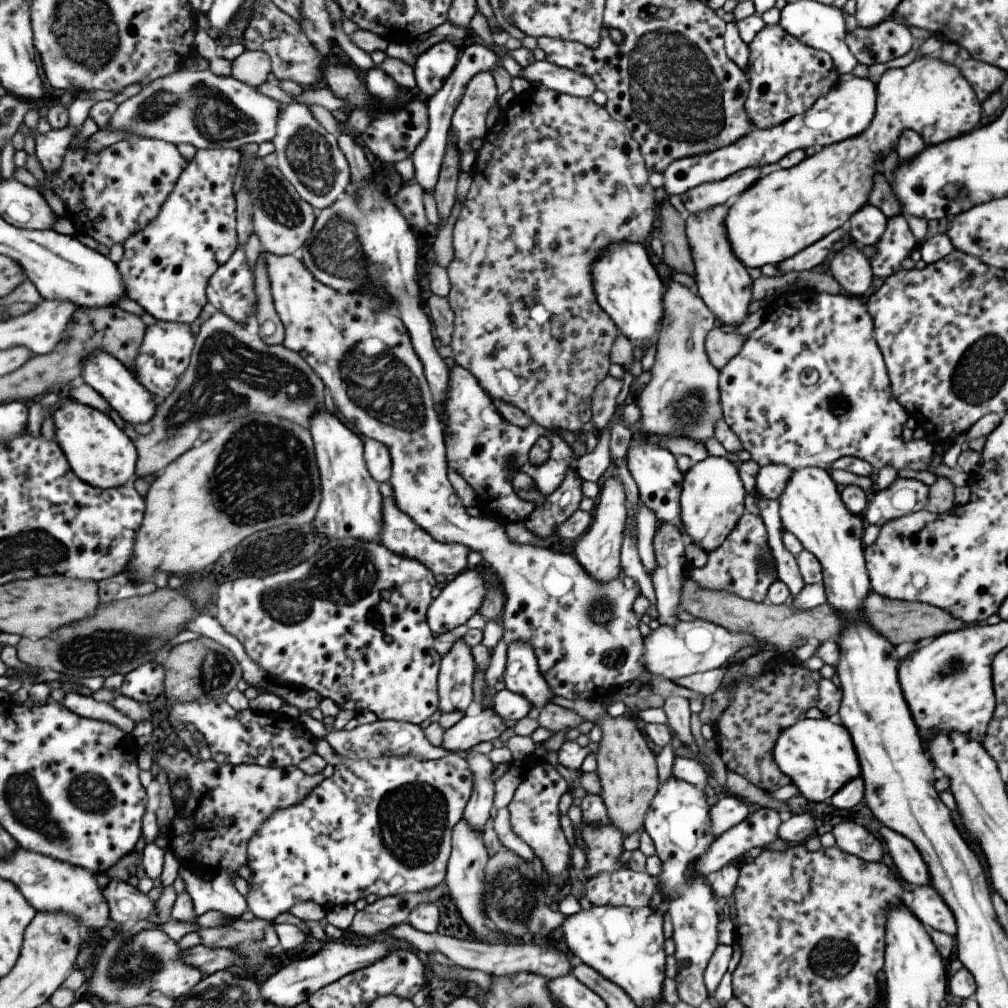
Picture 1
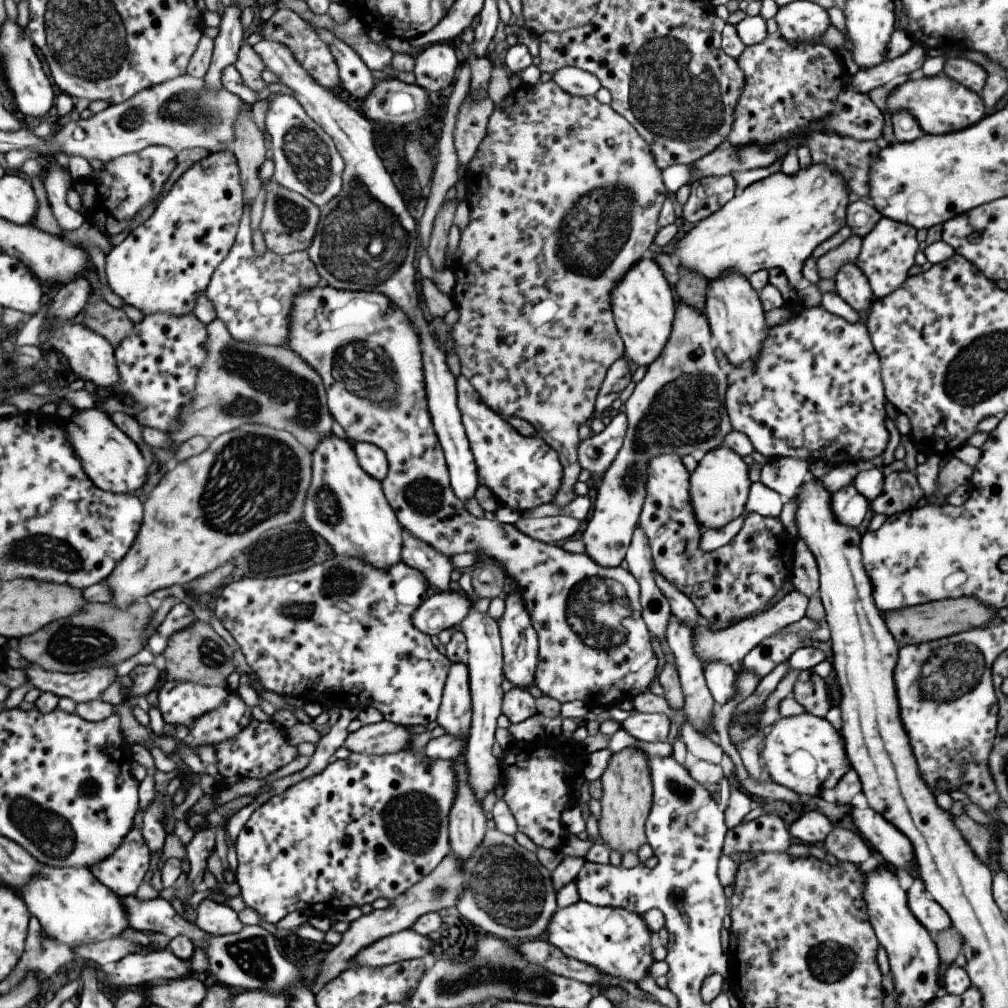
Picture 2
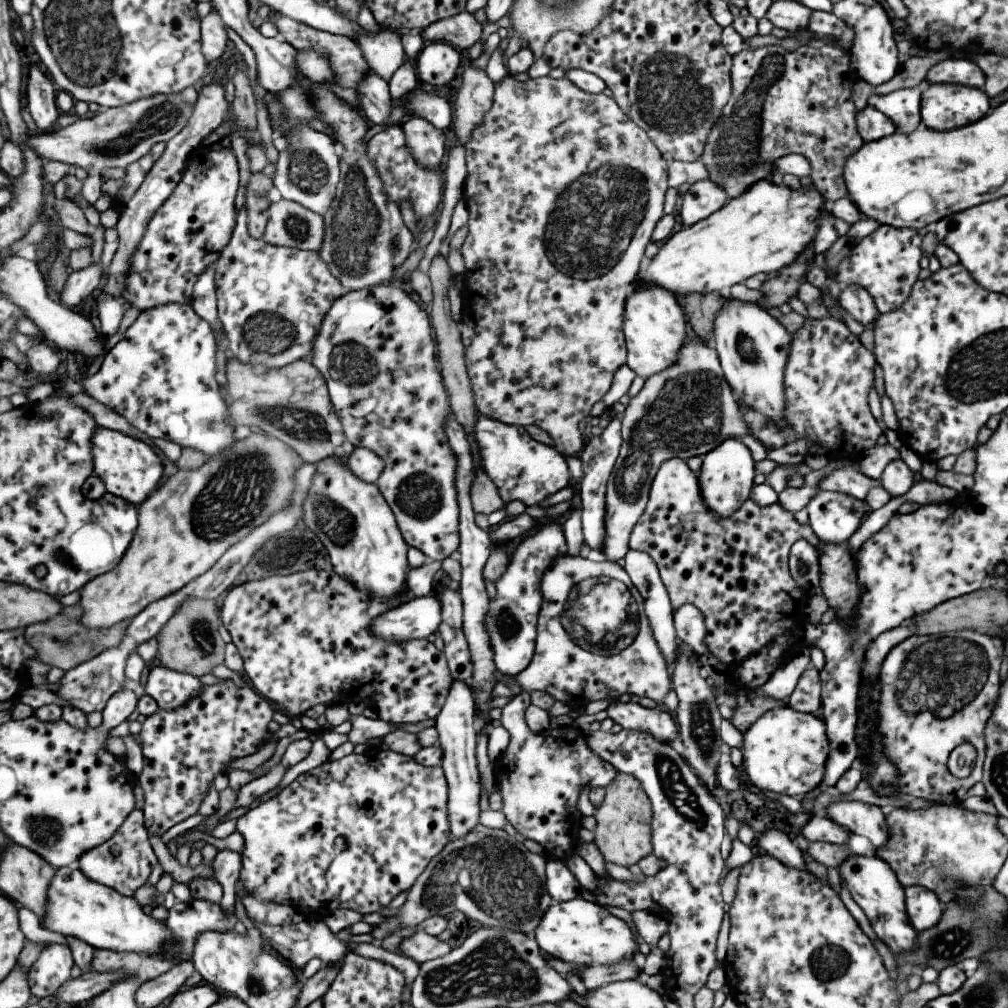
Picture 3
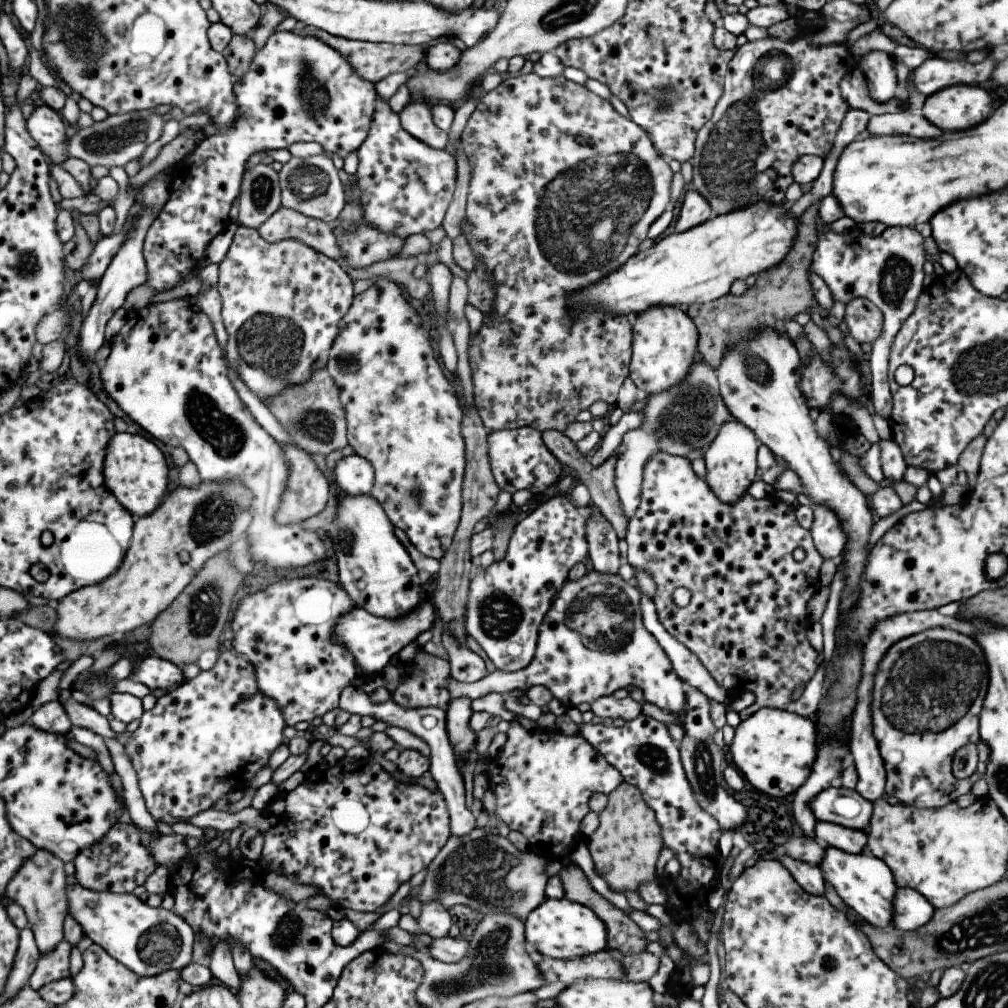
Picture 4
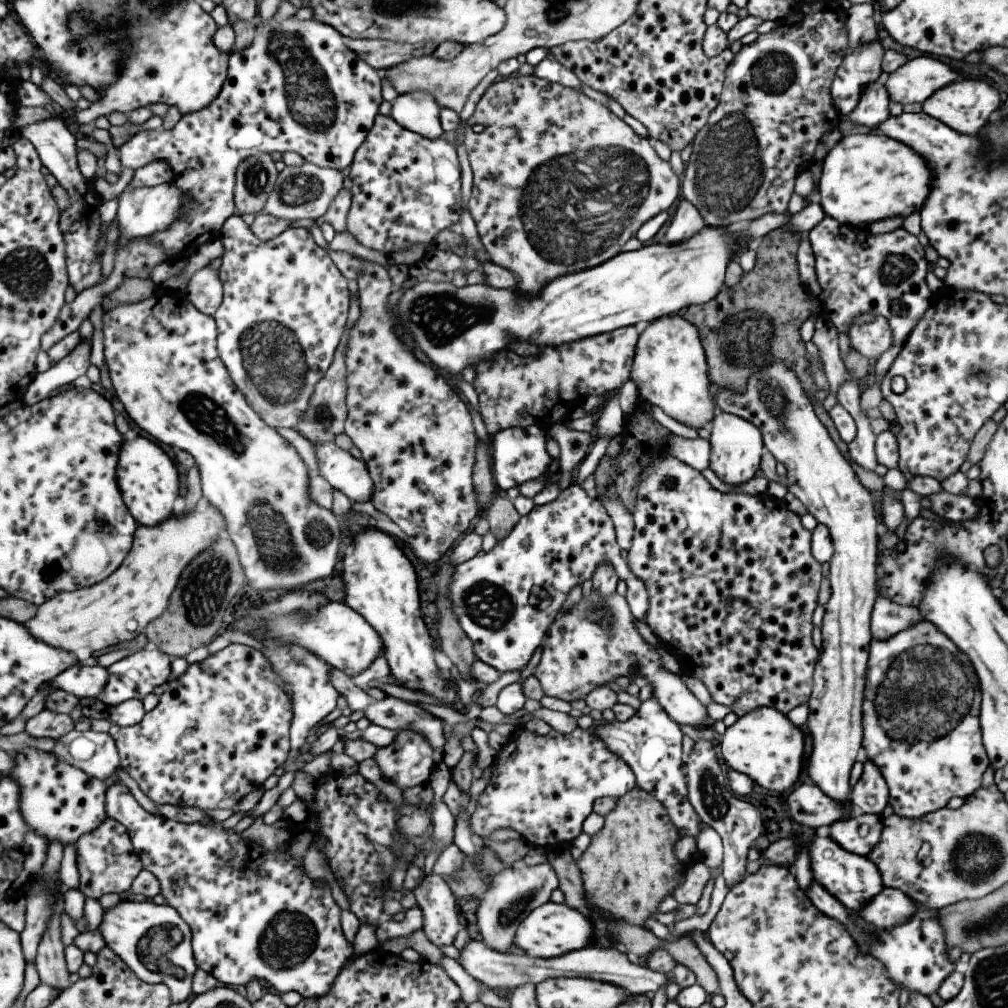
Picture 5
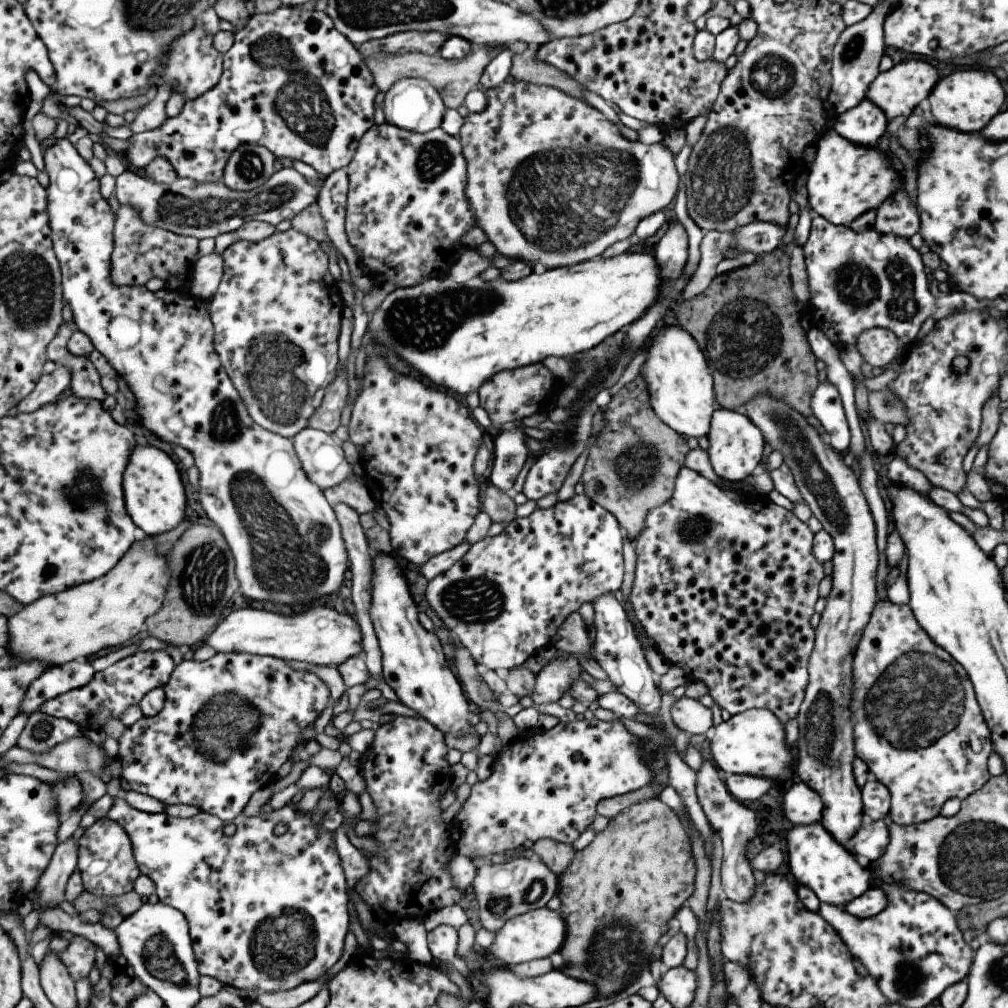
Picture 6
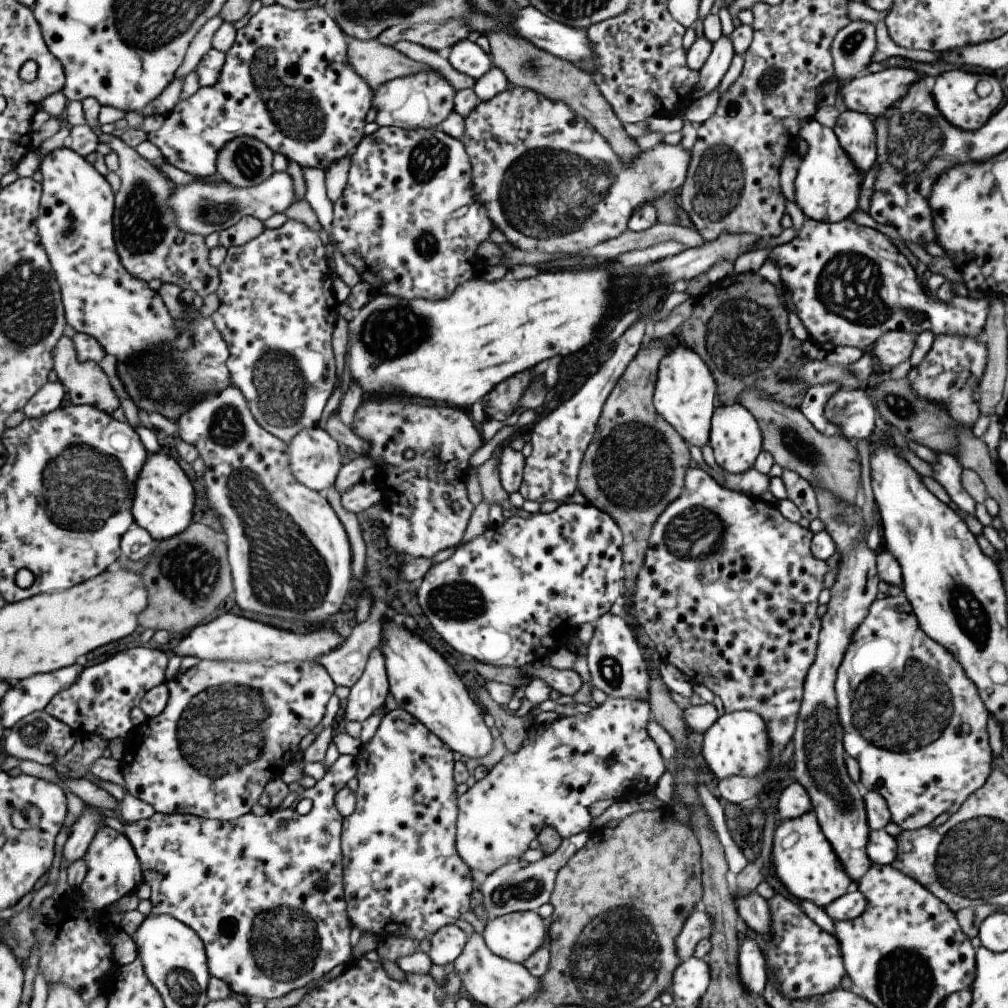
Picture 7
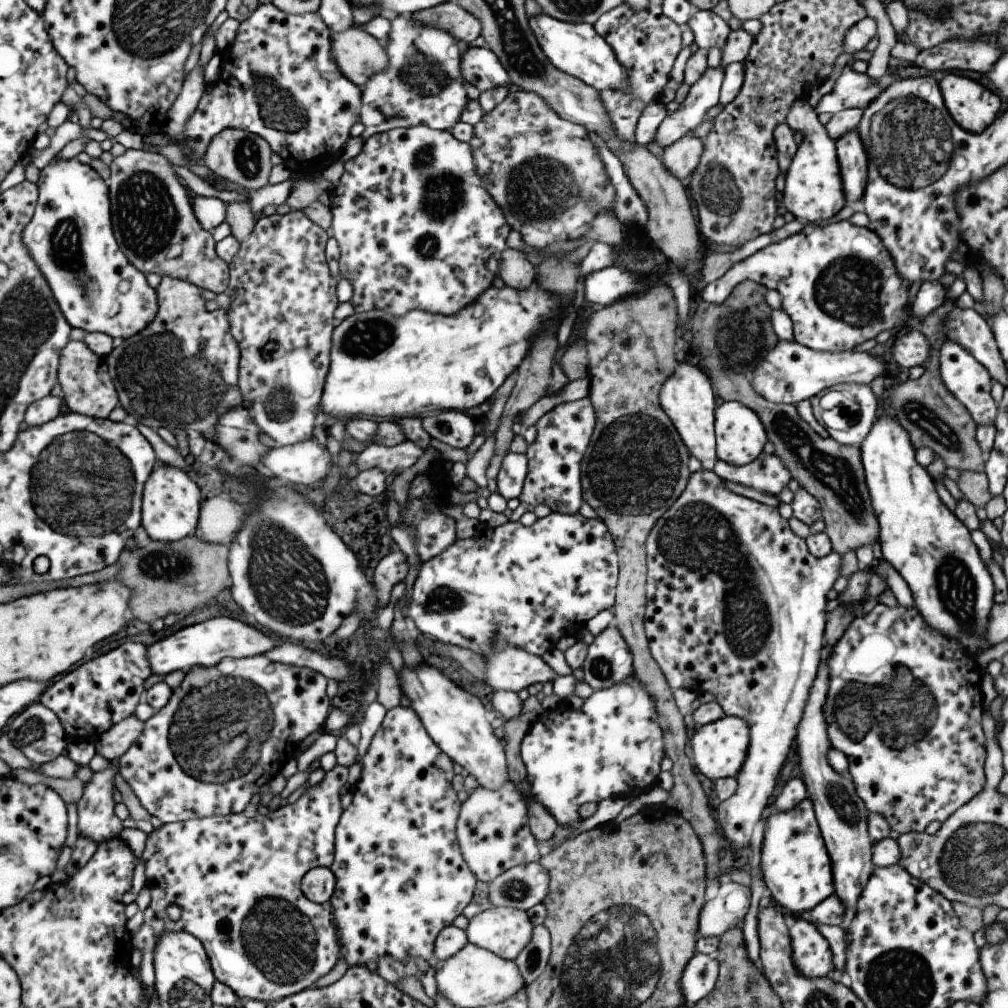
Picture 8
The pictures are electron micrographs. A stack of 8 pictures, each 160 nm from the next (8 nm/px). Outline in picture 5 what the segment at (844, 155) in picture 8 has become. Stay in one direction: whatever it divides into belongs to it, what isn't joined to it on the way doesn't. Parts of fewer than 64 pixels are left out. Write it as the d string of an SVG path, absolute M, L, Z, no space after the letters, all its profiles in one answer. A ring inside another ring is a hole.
M882 77L871 81L861 93L855 108L847 115L859 130L875 132L876 126L889 116L889 95Z

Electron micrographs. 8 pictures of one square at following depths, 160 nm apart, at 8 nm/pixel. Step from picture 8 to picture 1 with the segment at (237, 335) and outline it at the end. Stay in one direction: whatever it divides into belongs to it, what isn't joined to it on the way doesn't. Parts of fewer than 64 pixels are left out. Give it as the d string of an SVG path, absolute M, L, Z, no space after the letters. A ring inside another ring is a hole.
M238 246L231 253L225 264L217 268L207 280L205 294L209 309L226 314L231 320L239 324L246 324L249 316L254 315L256 296L254 291L254 278L245 261L243 249Z

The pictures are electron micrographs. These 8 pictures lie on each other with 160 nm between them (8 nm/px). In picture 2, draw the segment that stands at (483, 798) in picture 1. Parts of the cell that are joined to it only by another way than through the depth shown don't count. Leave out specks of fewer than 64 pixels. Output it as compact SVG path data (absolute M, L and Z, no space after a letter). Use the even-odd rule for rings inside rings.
M481 601L473 603L469 612L460 622L461 633L466 640L466 664L468 670L468 689L470 692L472 715L470 727L466 736L466 745L462 752L466 770L466 781L472 790L475 800L480 804L487 792L494 790L494 786L501 778L498 761L492 753L494 745L493 732L495 720L501 714L502 691L499 683L504 678L502 673L502 652L498 626L485 610Z

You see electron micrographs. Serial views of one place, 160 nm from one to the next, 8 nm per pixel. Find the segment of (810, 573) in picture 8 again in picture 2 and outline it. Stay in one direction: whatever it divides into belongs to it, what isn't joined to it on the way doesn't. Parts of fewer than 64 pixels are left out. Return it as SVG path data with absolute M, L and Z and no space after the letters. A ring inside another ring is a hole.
M675 453L654 456L648 460L646 479L644 480L645 496L638 516L638 525L645 533L650 548L652 566L663 578L692 600L697 612L709 621L710 629L717 630L729 626L733 617L753 616L759 608L767 606L770 598L777 594L781 585L789 580L791 574L793 540L786 534L778 517L765 518L750 512L745 515L740 530L727 544L709 552L697 548L699 536L704 531L697 524L689 502L689 472L683 466L680 456Z

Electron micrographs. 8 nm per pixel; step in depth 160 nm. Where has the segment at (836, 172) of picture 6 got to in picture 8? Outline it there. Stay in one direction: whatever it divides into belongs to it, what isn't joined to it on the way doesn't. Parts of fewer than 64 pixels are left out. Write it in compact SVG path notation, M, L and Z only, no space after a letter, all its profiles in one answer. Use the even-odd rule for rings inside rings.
M795 101L786 114L786 122L789 123L790 129L800 132L802 139L796 146L796 152L784 174L781 204L785 206L788 218L803 218L808 223L829 220L846 204L834 140L817 121L816 115L814 108L805 101Z

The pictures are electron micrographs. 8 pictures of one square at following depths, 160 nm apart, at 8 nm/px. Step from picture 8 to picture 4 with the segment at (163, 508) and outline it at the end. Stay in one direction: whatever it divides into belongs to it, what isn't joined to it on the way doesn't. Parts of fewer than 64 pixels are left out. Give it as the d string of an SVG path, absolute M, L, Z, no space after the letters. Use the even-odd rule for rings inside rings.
M116 433L111 436L103 458L103 484L133 518L151 515L168 494L169 470L161 451L151 440L139 434Z

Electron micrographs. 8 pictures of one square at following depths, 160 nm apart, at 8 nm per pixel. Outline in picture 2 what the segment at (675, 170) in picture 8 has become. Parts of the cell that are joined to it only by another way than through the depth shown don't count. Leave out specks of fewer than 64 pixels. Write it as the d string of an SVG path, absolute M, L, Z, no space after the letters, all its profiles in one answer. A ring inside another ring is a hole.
M551 80L532 85L522 84L511 90L493 107L485 136L468 162L465 172L462 182L465 185L464 201L468 206L469 221L460 232L455 259L449 266L454 274L454 285L449 297L458 318L449 326L448 334L460 362L460 374L477 392L478 400L503 418L516 416L526 420L535 429L536 435L556 452L562 477L559 488L549 503L563 508L577 496L574 486L579 481L578 474L581 472L576 455L579 442L577 428L581 424L588 424L596 410L594 402L605 373L615 360L622 358L624 352L621 337L613 322L609 295L620 276L623 276L636 260L648 254L647 248L653 244L657 232L657 216L666 198L666 188L648 144L627 120L619 116L609 105L599 103L593 95L576 97L567 94Z

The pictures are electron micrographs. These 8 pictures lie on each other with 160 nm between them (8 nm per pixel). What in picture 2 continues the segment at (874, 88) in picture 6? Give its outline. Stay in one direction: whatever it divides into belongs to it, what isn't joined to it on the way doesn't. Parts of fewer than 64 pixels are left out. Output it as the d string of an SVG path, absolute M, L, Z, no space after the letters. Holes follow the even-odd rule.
M962 57L945 58L941 72L978 95L982 91L987 76L986 70L980 64Z

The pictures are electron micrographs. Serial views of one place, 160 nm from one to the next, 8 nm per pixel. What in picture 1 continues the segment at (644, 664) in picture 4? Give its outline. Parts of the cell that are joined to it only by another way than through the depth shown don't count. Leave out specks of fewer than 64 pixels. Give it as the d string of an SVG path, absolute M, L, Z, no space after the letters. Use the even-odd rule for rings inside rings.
M261 250L260 256L264 258L265 272L270 284L270 293L272 303L284 326L284 339L282 345L289 350L299 353L303 360L311 367L311 370L317 374L324 386L329 390L334 406L341 412L345 418L345 424L349 424L358 436L361 438L369 438L385 445L389 451L391 468L391 476L388 478L388 484L392 490L392 496L395 506L402 512L407 514L411 520L419 528L422 528L435 541L442 543L459 543L465 545L470 551L477 551L482 556L482 564L493 570L494 574L499 578L501 588L503 588L504 605L500 614L500 625L502 626L502 641L508 643L509 640L520 643L527 643L536 658L536 665L543 680L549 685L554 696L562 696L567 700L590 700L603 702L611 693L617 693L622 684L633 679L651 679L650 674L642 667L640 663L641 655L643 654L642 636L637 629L639 616L633 613L631 604L637 598L640 590L635 585L631 577L617 578L614 581L599 583L593 581L580 567L580 564L575 558L561 552L553 552L547 545L533 542L530 544L520 545L511 543L505 535L505 528L498 522L485 520L483 517L470 517L465 513L465 507L461 504L459 497L454 493L453 487L449 484L447 478L447 469L449 465L445 456L444 432L442 430L442 422L434 409L434 402L430 395L430 388L424 377L424 370L419 360L419 357L413 352L410 336L403 326L403 323L398 319L396 313L385 305L376 296L371 294L361 294L359 292L340 293L328 286L321 284L303 265L301 261L295 259L292 255L271 254L270 252Z

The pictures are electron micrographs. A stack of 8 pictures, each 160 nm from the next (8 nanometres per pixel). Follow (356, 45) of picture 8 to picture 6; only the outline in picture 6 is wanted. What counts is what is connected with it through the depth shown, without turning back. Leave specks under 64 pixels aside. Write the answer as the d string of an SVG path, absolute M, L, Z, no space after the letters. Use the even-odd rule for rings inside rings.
M493 42L486 45L473 46L473 50L463 55L459 60L444 59L441 56L426 55L423 53L407 53L404 55L372 55L364 60L371 71L375 86L381 92L387 92L393 84L401 79L423 79L426 80L438 93L446 109L456 109L463 104L463 98L469 90L474 90L479 82L483 69L494 57L493 48L508 44Z

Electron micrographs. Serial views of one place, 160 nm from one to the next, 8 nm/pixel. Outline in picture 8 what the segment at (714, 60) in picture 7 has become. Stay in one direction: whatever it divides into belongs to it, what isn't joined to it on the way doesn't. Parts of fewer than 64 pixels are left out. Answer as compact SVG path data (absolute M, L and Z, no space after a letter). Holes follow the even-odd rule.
M706 67L689 87L685 98L673 114L667 115L657 127L653 141L663 149L705 120L705 111L717 104L723 69Z

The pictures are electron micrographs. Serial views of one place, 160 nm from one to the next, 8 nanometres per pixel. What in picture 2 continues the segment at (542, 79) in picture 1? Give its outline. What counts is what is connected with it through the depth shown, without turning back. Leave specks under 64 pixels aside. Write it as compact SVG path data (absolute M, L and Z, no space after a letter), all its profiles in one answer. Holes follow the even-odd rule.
M561 67L554 70L550 80L559 85L567 94L576 97L593 95L600 87L600 82L595 76L577 67Z

